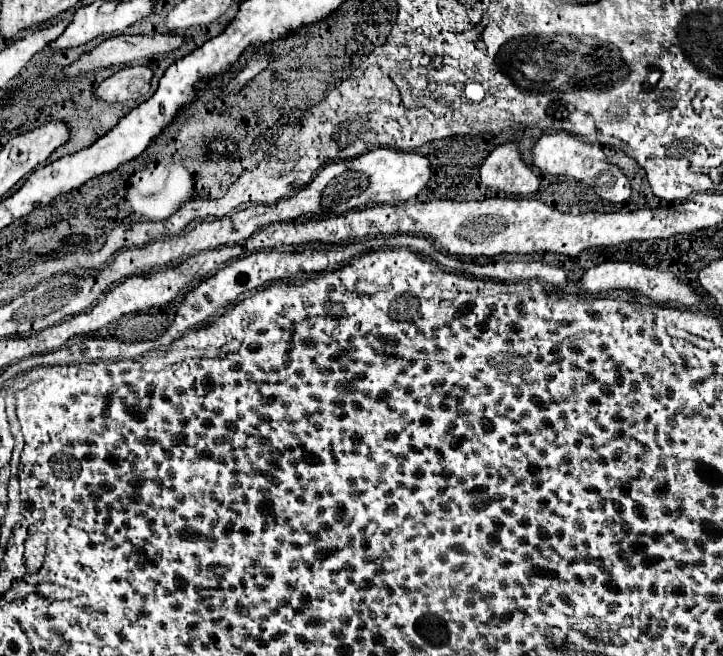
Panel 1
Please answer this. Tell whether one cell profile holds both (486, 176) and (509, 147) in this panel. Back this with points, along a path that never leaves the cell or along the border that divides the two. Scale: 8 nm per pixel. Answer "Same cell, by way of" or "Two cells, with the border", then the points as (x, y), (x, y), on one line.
Same cell, by way of (494, 161)

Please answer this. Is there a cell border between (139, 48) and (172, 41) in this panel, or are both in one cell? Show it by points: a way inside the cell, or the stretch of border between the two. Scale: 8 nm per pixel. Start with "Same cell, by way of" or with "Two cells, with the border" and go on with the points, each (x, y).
Same cell, by way of (155, 44)

